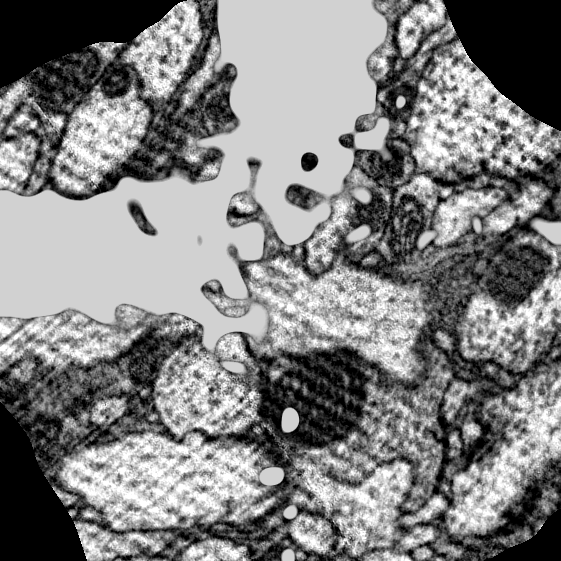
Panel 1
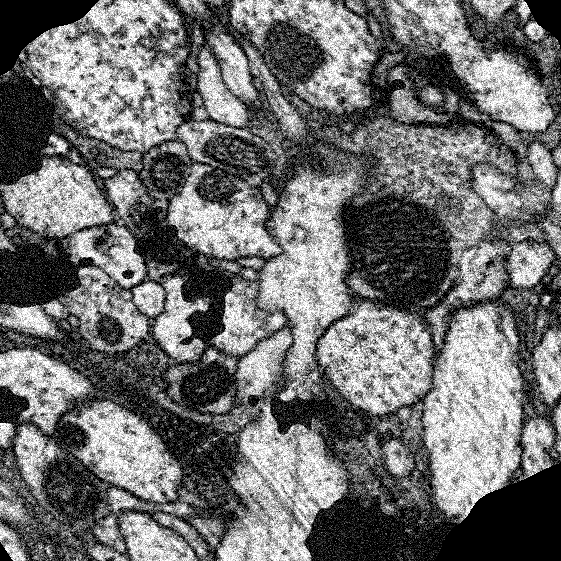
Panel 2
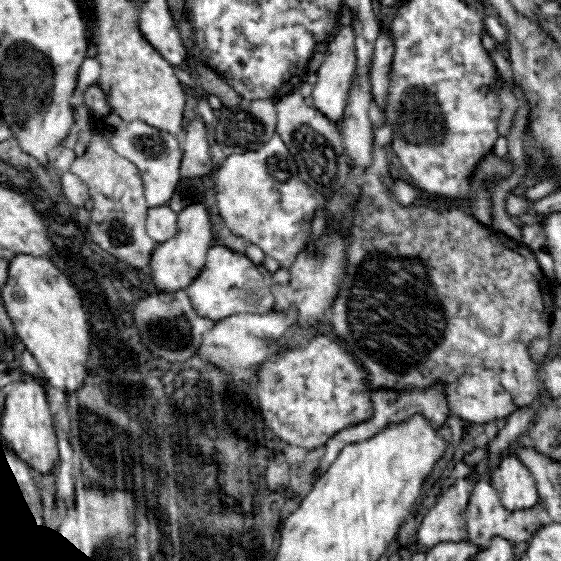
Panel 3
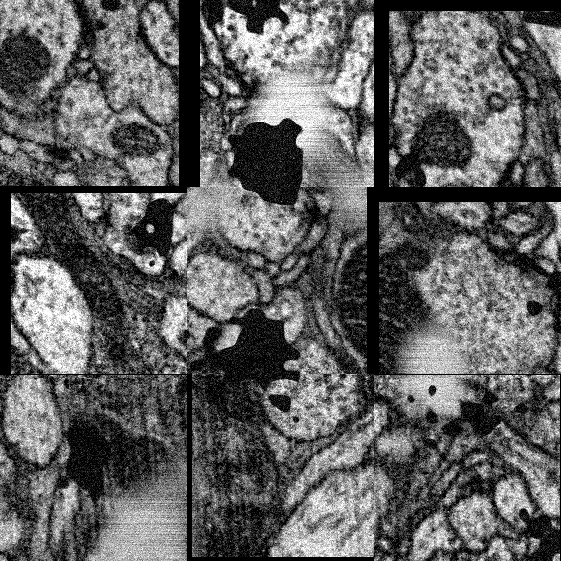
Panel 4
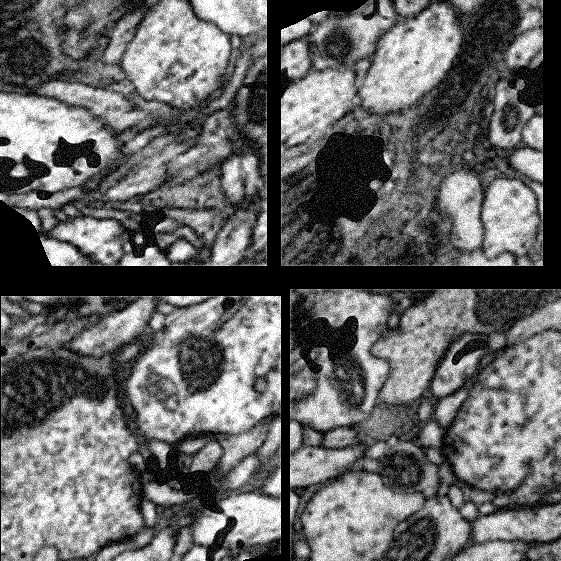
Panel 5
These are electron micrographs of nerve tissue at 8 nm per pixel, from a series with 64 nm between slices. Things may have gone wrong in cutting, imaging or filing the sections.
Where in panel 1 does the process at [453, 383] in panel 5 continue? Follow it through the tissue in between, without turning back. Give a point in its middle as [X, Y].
[428, 13]

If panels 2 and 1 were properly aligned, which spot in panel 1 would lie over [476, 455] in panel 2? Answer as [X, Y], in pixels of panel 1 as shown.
[114, 483]

